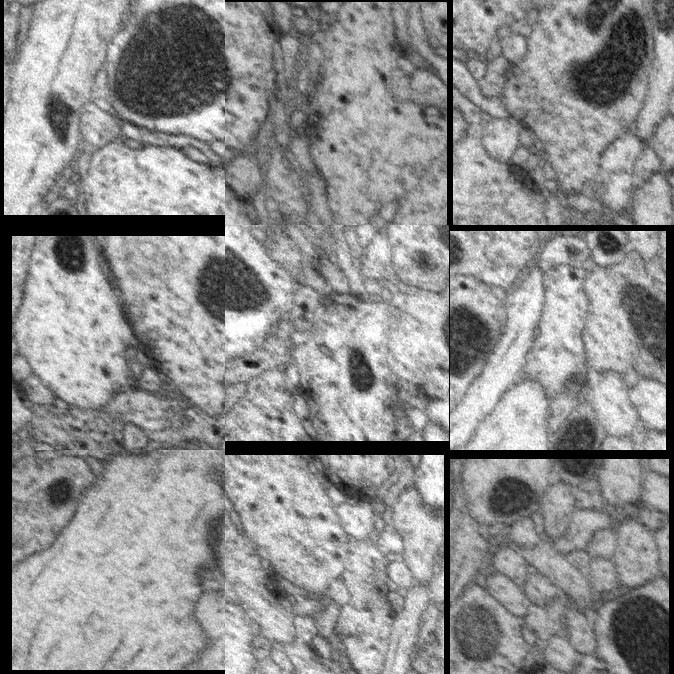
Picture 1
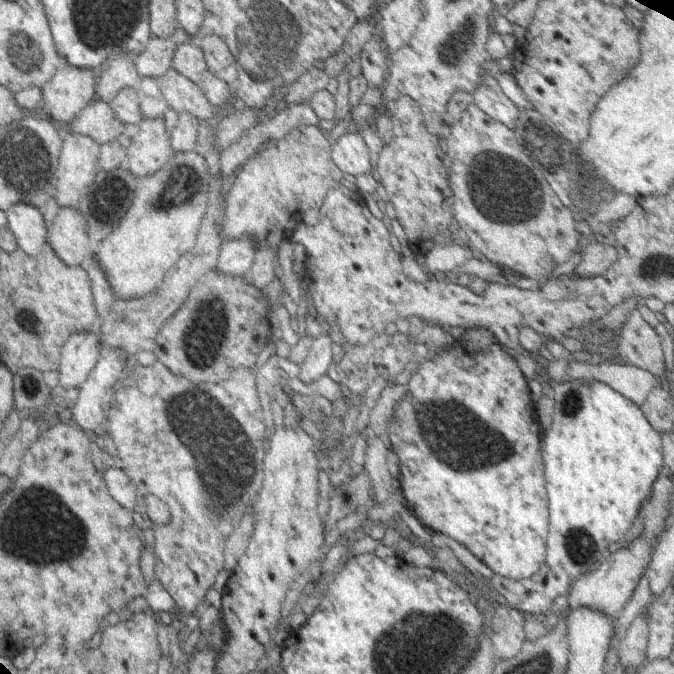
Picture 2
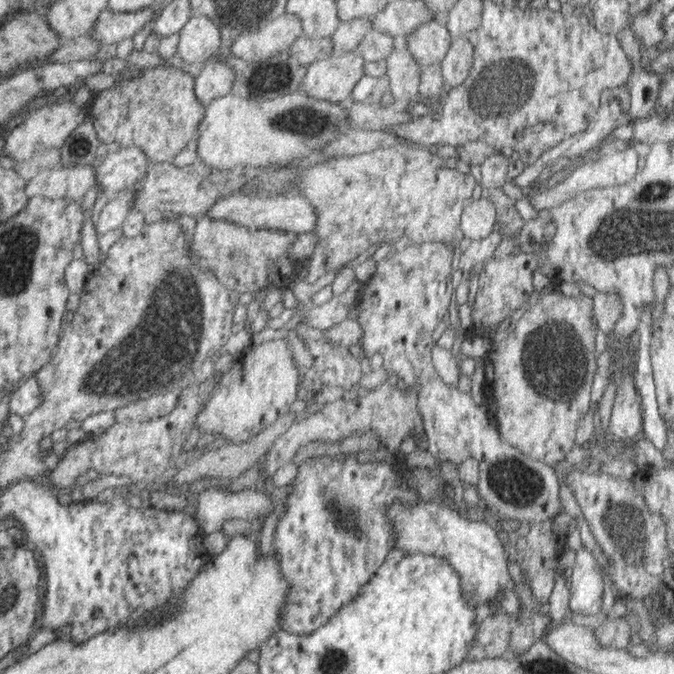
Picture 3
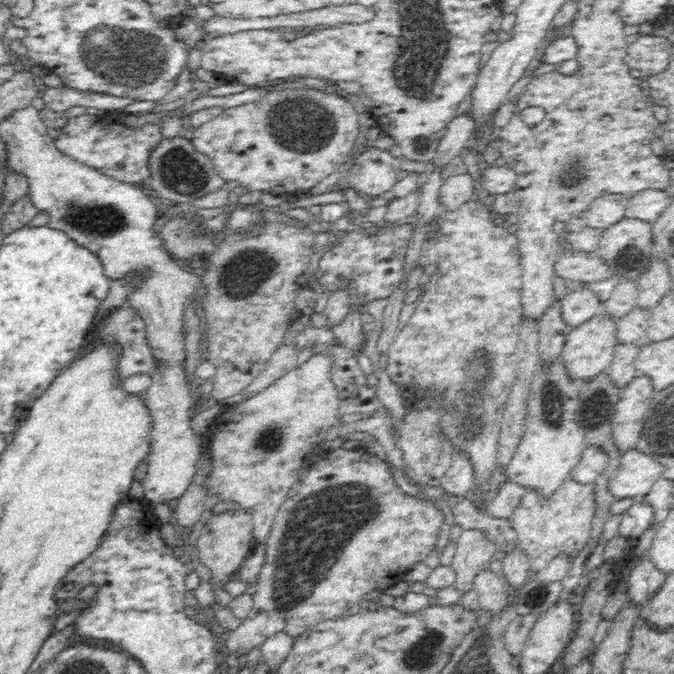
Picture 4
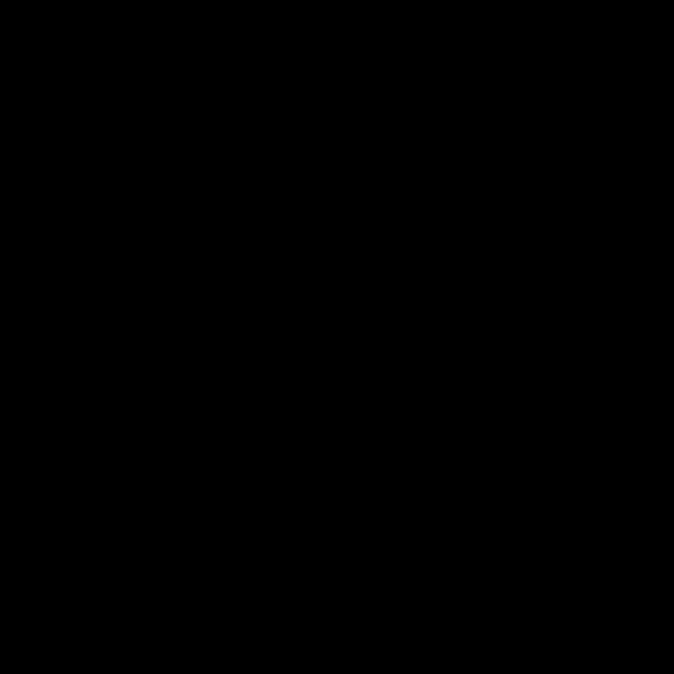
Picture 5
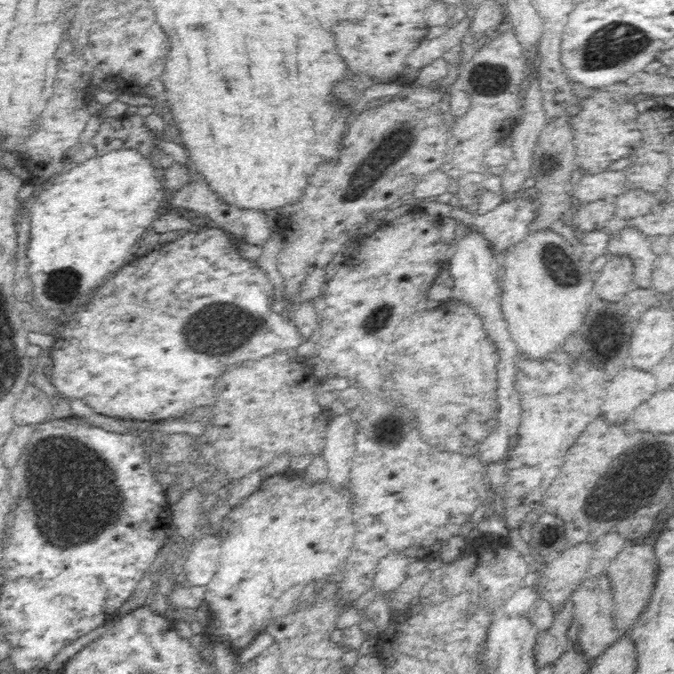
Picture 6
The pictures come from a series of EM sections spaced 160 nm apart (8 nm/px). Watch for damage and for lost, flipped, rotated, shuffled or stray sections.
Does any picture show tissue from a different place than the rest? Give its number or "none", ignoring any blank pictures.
none

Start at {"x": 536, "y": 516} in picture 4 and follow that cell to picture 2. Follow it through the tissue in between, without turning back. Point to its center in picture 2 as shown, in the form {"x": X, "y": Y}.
{"x": 28, "y": 307}

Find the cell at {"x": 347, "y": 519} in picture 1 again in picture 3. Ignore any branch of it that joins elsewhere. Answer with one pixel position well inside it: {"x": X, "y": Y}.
{"x": 478, "y": 219}

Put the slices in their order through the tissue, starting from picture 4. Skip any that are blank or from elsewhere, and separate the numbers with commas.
4, 3, 2, 1, 6

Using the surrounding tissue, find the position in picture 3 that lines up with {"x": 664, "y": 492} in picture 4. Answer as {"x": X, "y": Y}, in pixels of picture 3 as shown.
{"x": 170, "y": 15}

